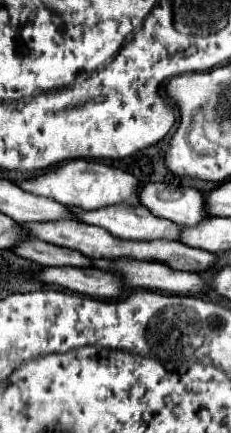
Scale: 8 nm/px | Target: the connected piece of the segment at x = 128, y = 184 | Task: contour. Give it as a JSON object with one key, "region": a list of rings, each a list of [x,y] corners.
{"region":[[[71,160],[71,162],[57,166],[49,174],[19,182],[19,186],[25,192],[33,192],[37,196],[51,198],[51,200],[61,202],[65,206],[77,206],[81,210],[97,210],[97,208],[105,208],[105,206],[113,206],[113,204],[137,206],[141,182],[133,174],[123,172],[119,168],[113,168],[113,166],[107,166],[107,164],[101,164],[101,162]]]}

